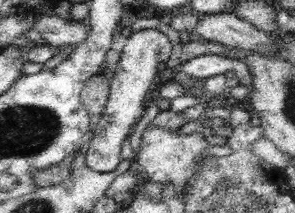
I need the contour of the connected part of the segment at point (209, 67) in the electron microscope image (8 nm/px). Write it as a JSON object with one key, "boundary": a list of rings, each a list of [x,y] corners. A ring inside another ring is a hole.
{"boundary":[[[216,55],[200,56],[200,58],[188,60],[186,64],[176,66],[176,71],[200,79],[218,76],[228,72],[228,70],[238,70],[238,72],[246,74],[246,66],[242,66],[242,63],[230,62],[228,58]]]}

